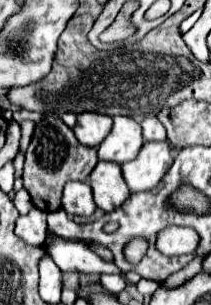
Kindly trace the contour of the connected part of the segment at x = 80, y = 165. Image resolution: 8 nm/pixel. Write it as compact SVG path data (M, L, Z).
M59 115L43 117L33 131L31 143L25 153L23 185L31 195L35 207L43 211L57 211L61 207L61 191L67 181L89 181L89 173L97 165L97 149L85 147L77 141L75 133L61 121Z

